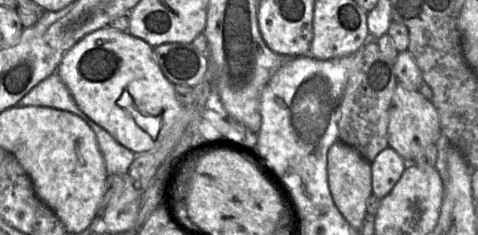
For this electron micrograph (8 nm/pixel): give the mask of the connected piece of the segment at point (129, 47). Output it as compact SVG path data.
M105 27L89 33L66 53L57 74L68 87L78 107L135 154L158 149L181 113L182 106L176 99L174 85L164 76L156 62L153 47L128 31Z

